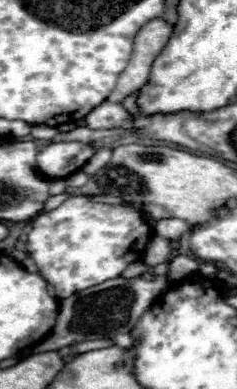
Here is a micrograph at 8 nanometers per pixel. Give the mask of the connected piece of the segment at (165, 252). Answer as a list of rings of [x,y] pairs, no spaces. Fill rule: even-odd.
[[[153,235],[151,239],[149,239],[149,243],[147,243],[147,247],[145,247],[145,265],[149,265],[149,267],[153,267],[153,265],[157,265],[157,263],[163,263],[163,261],[169,261],[169,257],[171,257],[171,245],[169,245],[169,241],[167,239],[163,239],[163,237],[159,237],[159,235]]]

